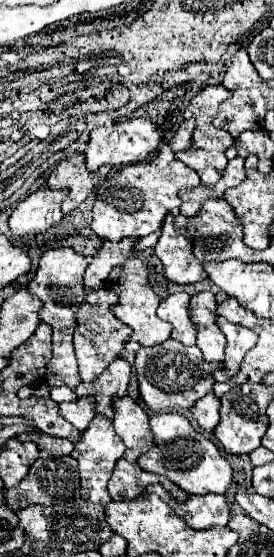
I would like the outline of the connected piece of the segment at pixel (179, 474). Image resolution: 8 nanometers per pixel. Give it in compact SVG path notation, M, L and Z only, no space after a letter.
M163 413L151 417L151 433L155 437L153 447L139 457L139 467L149 473L157 473L179 485L183 491L205 495L205 493L225 493L233 481L231 465L221 457L219 449L203 433L193 429L193 425L179 413Z

